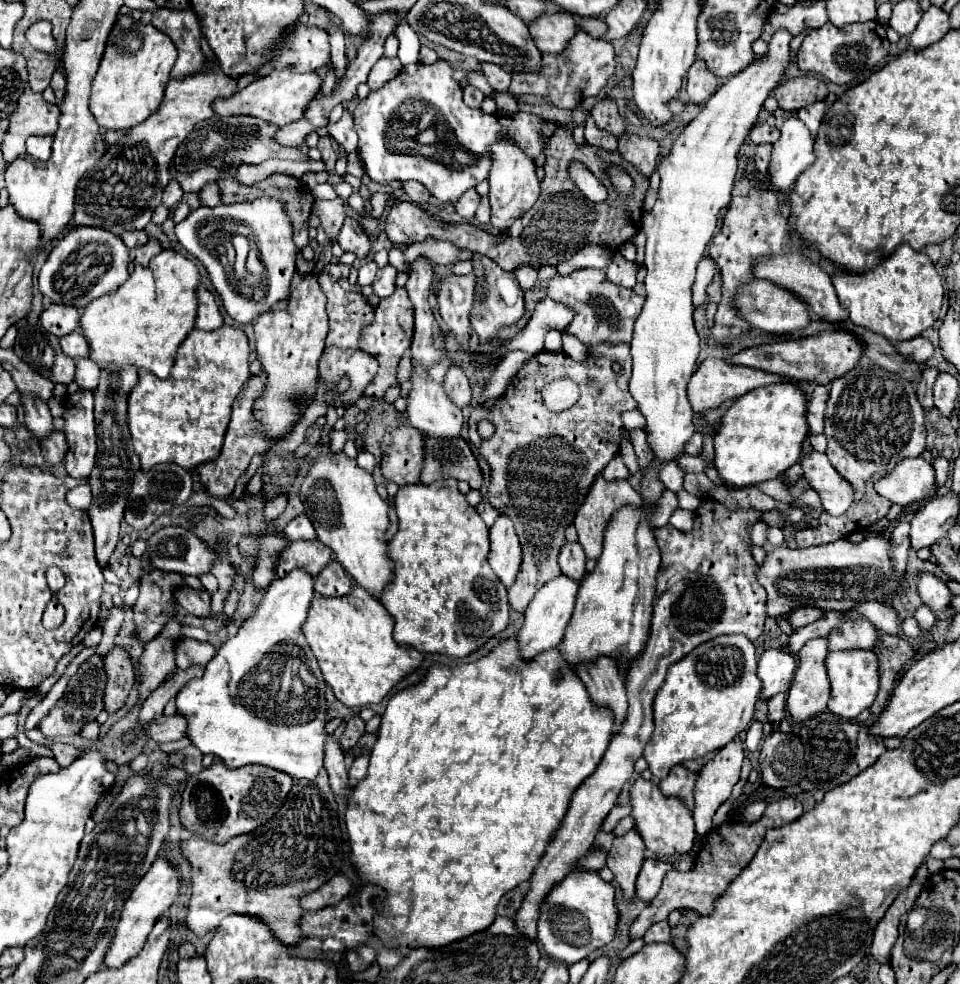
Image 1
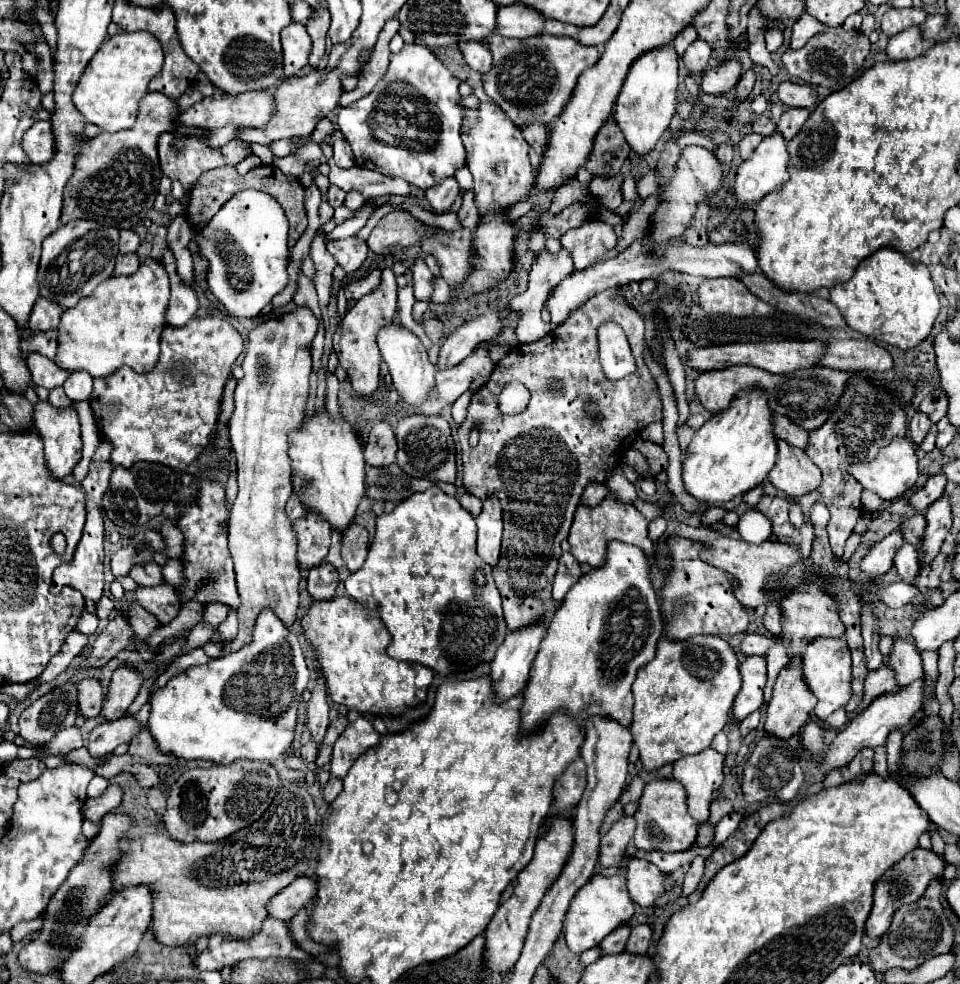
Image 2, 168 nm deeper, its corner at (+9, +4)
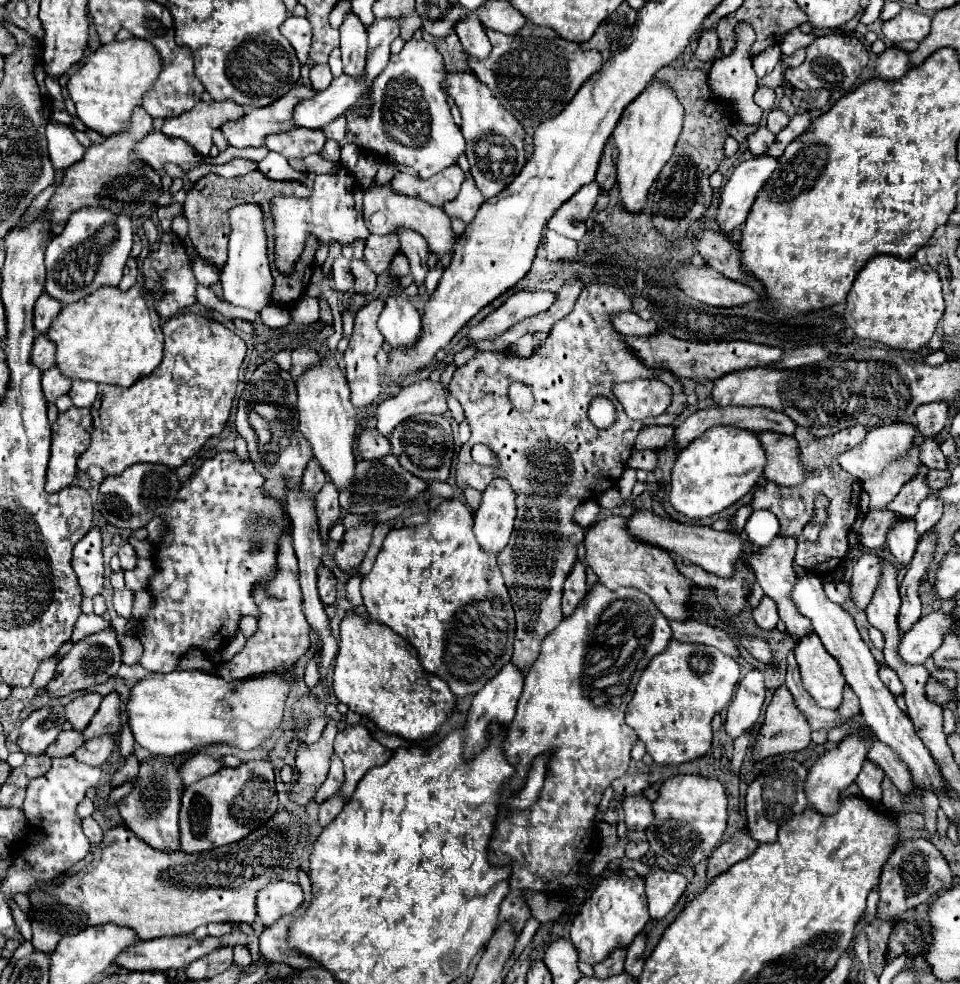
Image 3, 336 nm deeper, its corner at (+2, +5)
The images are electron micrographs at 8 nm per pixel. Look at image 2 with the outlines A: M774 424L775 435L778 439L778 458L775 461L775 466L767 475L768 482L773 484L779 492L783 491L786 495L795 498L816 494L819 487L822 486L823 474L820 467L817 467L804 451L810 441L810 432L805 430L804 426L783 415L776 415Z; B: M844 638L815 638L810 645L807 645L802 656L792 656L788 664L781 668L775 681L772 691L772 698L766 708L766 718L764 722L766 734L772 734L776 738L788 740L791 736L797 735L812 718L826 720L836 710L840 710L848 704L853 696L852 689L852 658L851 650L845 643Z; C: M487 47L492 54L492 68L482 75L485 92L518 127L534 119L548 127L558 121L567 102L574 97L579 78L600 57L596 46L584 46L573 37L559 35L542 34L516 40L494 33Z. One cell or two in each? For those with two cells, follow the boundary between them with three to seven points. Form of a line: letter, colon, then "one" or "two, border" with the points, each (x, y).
A: two, border (778, 439), (784, 439), (803, 449)
B: two, border (802, 656), (802, 673), (810, 687), (810, 691), (816, 698), (812, 713), (813, 717)
C: one

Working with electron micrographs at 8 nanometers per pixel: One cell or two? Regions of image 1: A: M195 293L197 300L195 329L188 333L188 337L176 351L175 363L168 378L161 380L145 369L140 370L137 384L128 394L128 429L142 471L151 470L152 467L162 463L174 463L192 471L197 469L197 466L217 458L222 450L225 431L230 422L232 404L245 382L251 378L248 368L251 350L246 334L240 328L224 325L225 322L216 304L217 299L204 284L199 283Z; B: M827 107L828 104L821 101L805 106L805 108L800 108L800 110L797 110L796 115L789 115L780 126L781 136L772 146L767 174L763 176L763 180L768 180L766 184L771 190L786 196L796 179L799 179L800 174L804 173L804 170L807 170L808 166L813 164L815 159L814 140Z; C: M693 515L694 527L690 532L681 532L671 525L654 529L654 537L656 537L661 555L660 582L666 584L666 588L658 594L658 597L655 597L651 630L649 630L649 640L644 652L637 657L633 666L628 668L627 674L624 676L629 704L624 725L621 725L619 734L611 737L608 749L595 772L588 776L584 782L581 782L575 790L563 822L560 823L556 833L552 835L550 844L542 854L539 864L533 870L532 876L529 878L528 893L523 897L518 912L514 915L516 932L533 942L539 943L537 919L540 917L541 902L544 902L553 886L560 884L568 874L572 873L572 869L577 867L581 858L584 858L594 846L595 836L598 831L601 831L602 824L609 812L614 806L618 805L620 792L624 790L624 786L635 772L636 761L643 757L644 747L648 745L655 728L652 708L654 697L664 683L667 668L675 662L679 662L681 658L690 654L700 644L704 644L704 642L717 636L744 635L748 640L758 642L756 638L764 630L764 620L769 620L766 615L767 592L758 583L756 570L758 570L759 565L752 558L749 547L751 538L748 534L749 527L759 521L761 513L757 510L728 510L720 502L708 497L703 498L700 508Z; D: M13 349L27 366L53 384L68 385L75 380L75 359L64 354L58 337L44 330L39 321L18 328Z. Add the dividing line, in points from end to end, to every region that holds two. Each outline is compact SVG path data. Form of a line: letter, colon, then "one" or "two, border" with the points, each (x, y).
A: two, border (223, 325), (211, 330), (195, 329)
B: two, border (794, 115), (807, 127), (814, 137)
C: one
D: one

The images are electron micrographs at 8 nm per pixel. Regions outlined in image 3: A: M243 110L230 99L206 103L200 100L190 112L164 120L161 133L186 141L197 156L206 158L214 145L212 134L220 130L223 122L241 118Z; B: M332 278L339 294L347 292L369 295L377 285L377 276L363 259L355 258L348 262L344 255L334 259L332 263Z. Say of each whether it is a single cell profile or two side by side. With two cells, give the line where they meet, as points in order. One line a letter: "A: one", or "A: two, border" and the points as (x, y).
A: one
B: two, border (349, 262), (348, 266), (352, 276), (352, 292)

